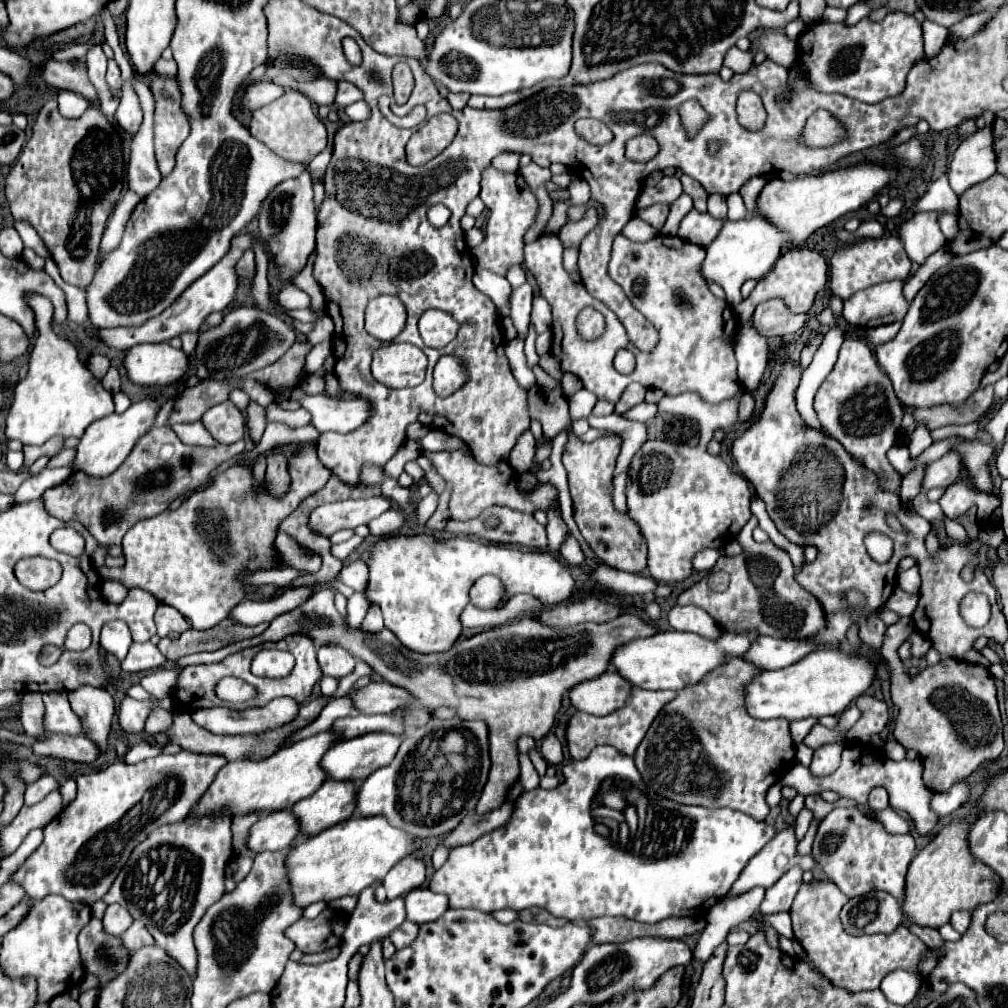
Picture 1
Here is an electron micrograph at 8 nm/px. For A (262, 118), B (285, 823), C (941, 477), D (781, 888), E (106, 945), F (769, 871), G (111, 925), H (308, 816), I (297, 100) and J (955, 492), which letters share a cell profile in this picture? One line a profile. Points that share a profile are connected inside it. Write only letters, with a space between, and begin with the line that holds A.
A I
B
C
D
E
F
G
H
J

